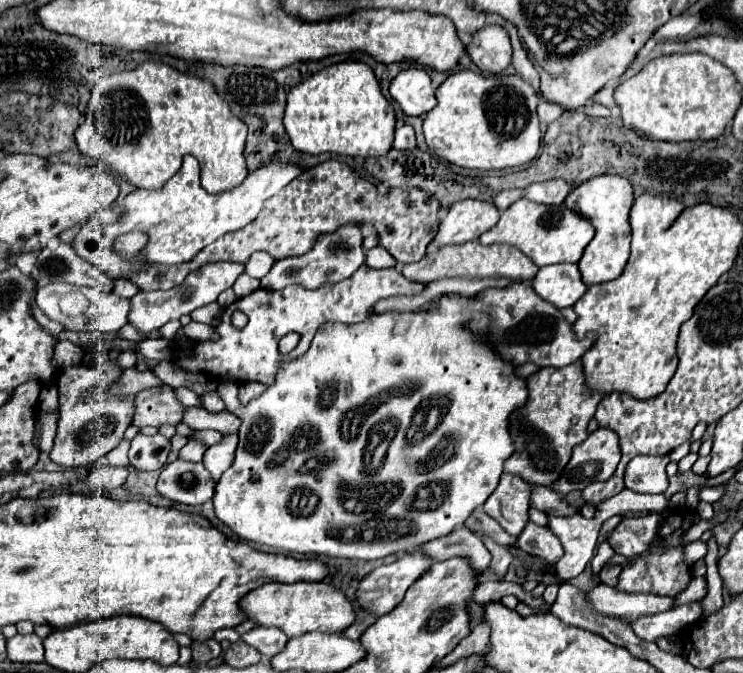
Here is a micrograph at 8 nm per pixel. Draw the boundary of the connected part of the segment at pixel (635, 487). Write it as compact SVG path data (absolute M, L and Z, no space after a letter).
M637 456L627 464L625 488L641 494L663 494L669 486L665 466L669 456Z

